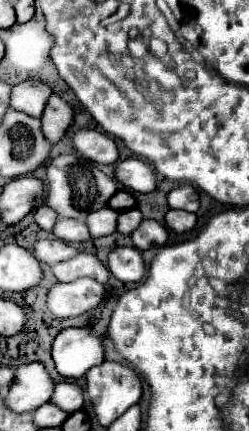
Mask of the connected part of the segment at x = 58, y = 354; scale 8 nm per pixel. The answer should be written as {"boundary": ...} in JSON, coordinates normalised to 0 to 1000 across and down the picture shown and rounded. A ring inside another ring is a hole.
{"boundary":[[[265,761],[209,803],[225,858],[265,877],[321,877],[418,835],[418,803],[369,761]]]}

